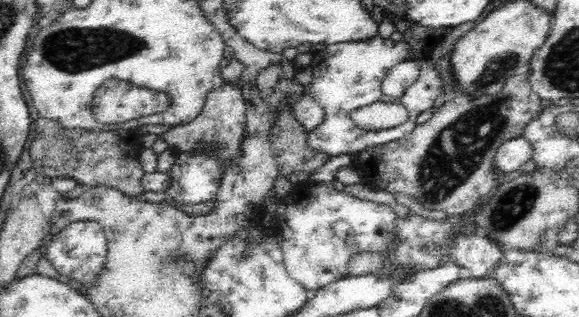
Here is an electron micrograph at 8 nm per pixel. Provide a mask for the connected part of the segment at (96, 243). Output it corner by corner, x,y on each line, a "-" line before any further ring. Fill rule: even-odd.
76,222
67,224
65,228
53,238
43,255
52,263
52,266
72,279
80,283
95,283
95,276
101,269
107,251
105,244
106,234
97,222

